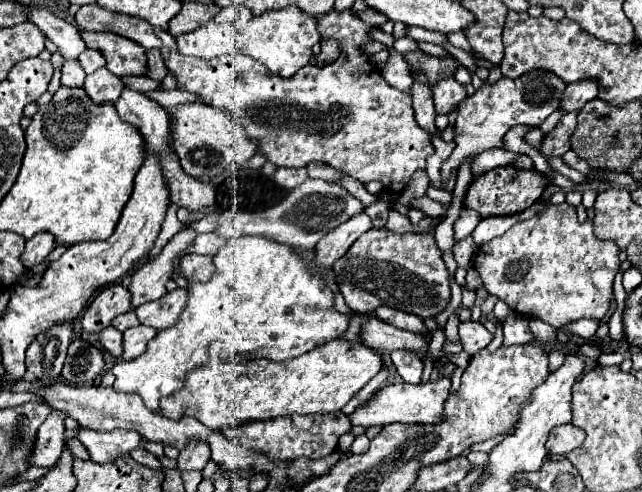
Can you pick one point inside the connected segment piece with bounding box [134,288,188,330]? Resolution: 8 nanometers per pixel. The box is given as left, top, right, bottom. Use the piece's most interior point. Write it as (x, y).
(162, 313)

